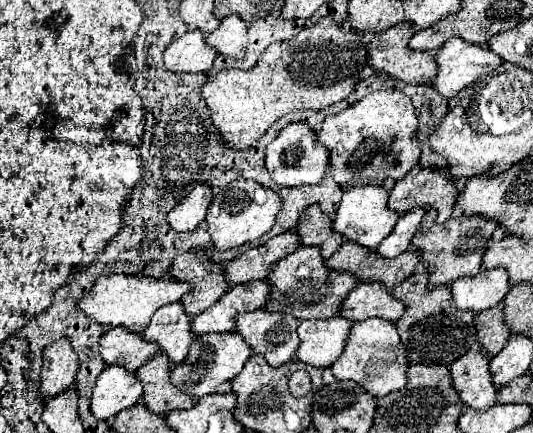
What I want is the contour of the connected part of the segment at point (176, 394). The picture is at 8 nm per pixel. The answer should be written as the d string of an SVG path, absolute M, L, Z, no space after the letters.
M156 354L152 360L148 360L136 376L144 384L144 396L142 402L156 414L168 414L176 408L192 408L194 400L188 394L182 394L168 382L170 366L168 358L164 354Z

